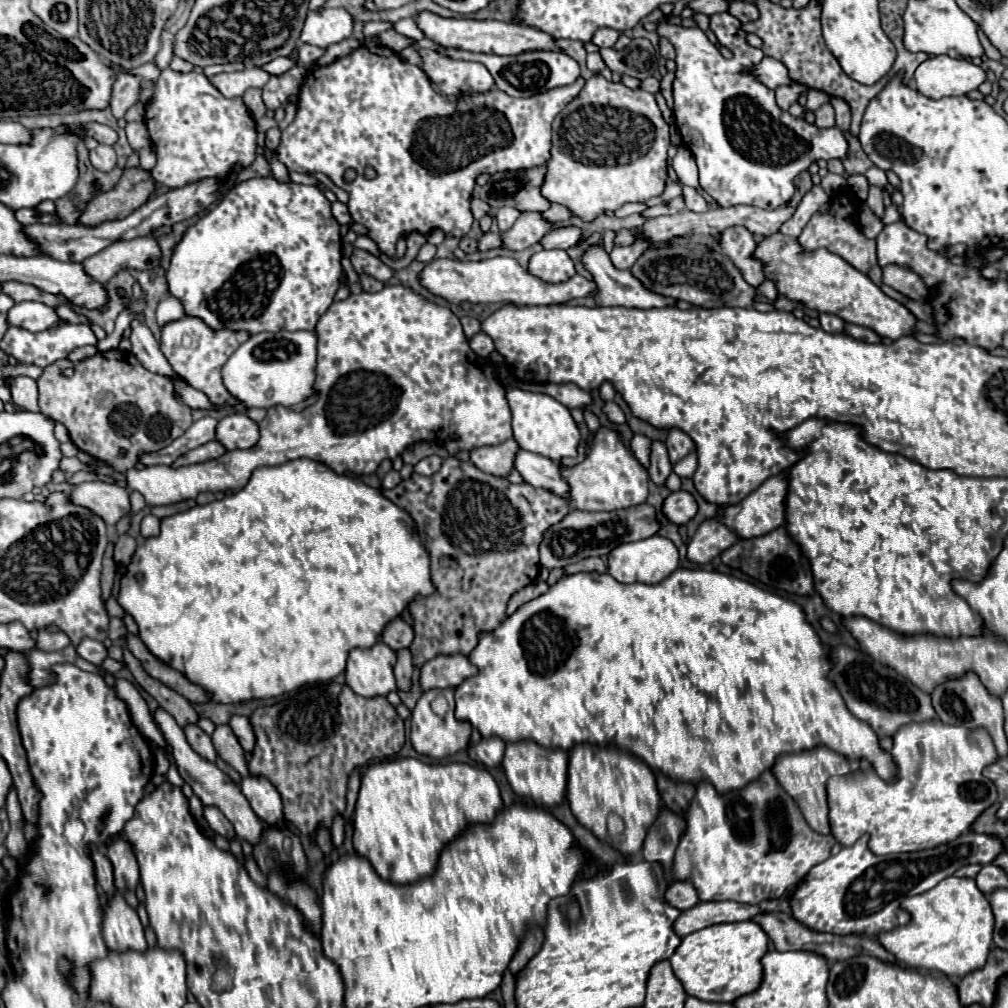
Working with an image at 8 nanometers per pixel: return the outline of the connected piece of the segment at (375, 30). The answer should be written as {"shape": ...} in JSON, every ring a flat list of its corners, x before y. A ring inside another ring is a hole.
{"shape":[[370,21,363,28,364,36,373,36,388,29,393,28,392,24,384,21]]}

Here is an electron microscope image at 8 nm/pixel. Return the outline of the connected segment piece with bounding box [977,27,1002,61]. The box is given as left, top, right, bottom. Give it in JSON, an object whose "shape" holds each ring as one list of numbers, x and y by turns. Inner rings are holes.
{"shape":[[980,27,977,28,978,36,980,42,984,48,984,54,992,60,1000,61,1002,59,1002,55,1000,52,990,43,988,38,985,36]]}

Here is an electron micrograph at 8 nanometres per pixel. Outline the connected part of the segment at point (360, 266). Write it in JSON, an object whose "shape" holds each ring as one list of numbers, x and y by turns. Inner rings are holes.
{"shape":[[355,248,351,254,351,264,359,274,369,274,381,282,387,282,395,272,393,268,389,268,379,256,367,252,367,250,359,250]]}

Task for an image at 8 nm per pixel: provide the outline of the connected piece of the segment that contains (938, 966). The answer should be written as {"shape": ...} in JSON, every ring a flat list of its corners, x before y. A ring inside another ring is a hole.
{"shape":[[949,876,935,888,905,898,901,908,911,912,911,922,877,936,885,950,899,962,911,968,935,970,949,978,963,978,985,966,989,950,993,948,993,910,973,878]]}

